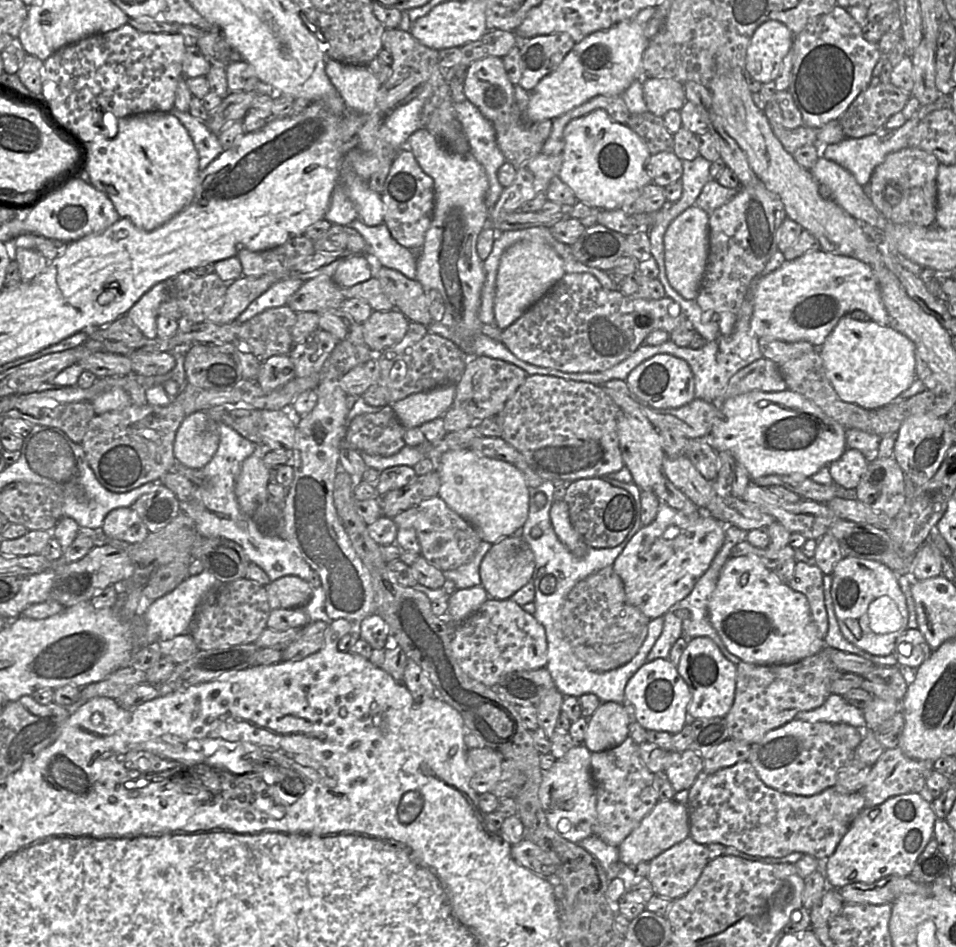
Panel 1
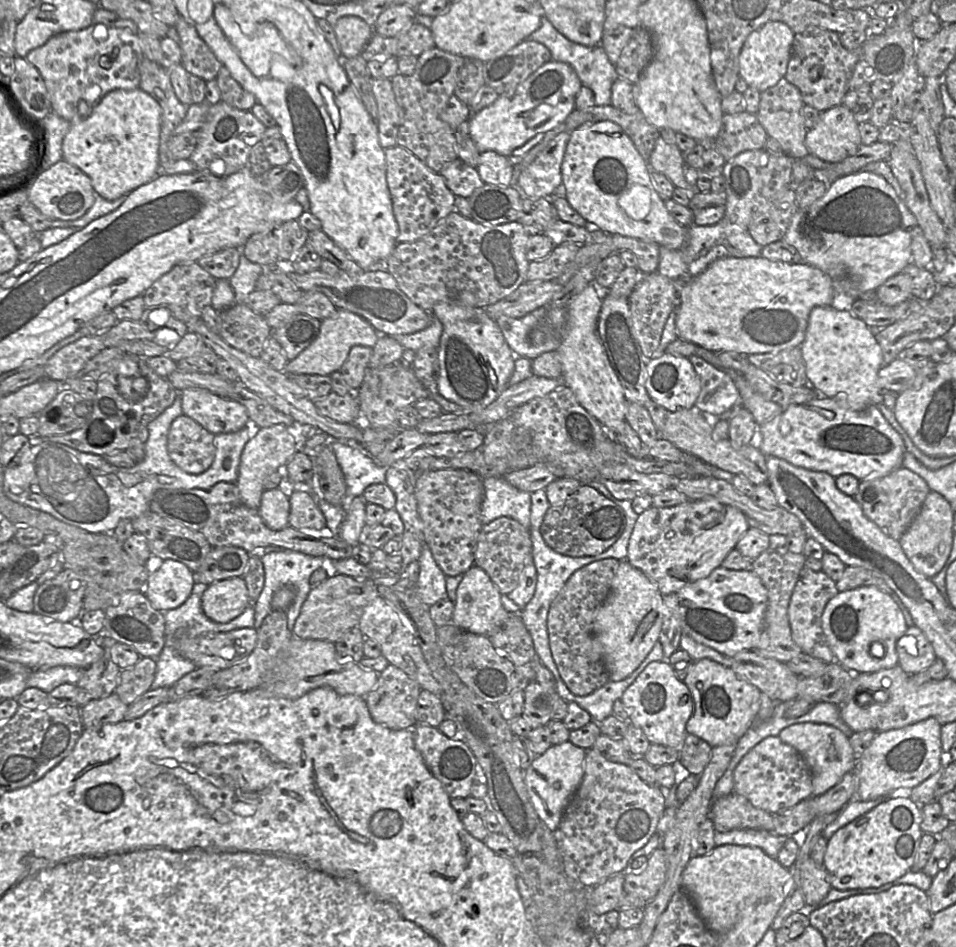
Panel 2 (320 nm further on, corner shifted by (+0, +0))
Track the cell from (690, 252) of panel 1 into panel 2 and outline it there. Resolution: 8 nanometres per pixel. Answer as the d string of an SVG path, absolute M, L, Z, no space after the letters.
M608 120L596 122L586 122L578 126L570 132L570 139L567 143L564 158L561 165L562 175L562 195L566 198L571 207L576 210L588 223L595 224L600 230L605 233L619 234L625 237L641 239L645 242L654 242L660 246L665 246L669 249L679 249L685 241L686 227L679 224L675 218L668 212L665 202L660 197L652 180L652 170L636 149L630 137L616 123Z

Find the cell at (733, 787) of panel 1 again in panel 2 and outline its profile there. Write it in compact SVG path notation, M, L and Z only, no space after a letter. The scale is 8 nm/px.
M734 791L713 799L710 819L718 832L728 832L734 829L767 832L774 830L774 817L771 813L756 808L748 799Z

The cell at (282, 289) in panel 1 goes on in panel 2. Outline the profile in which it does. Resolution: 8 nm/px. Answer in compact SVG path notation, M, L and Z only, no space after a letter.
M243 247L236 248L240 252L240 263L236 272L228 280L235 294L235 304L245 304L248 295L256 290L256 281L266 267L248 260L244 255Z

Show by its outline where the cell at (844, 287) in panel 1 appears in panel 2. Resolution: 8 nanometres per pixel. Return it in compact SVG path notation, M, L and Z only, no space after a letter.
M762 256L759 257L722 257L713 261L701 274L687 283L678 295L678 307L676 308L676 332L678 339L692 342L712 352L731 351L741 355L779 352L781 350L800 346L805 338L808 319L811 310L816 306L830 306L835 304L835 291L832 279L822 270L807 263L786 263L783 261L771 261Z

